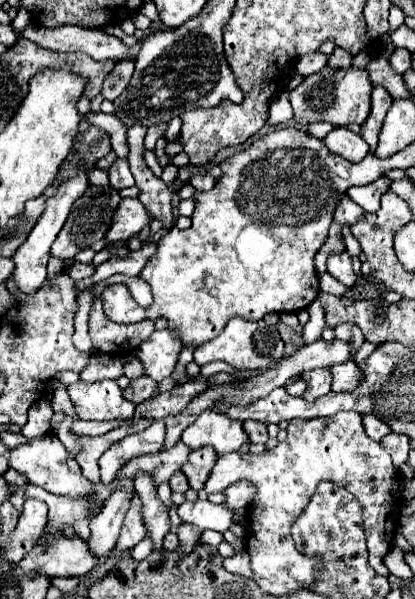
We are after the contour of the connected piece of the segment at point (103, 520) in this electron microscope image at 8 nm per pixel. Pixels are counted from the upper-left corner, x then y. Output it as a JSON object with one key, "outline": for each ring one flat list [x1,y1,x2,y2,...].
{"outline":[[125,480,119,490,115,490,109,500,103,504,99,516,89,520,89,528,91,528,91,538,89,538,89,550,93,552,93,556,97,556,99,560,109,556,115,540,119,536,125,512,129,508,129,500,135,494,133,482]]}

